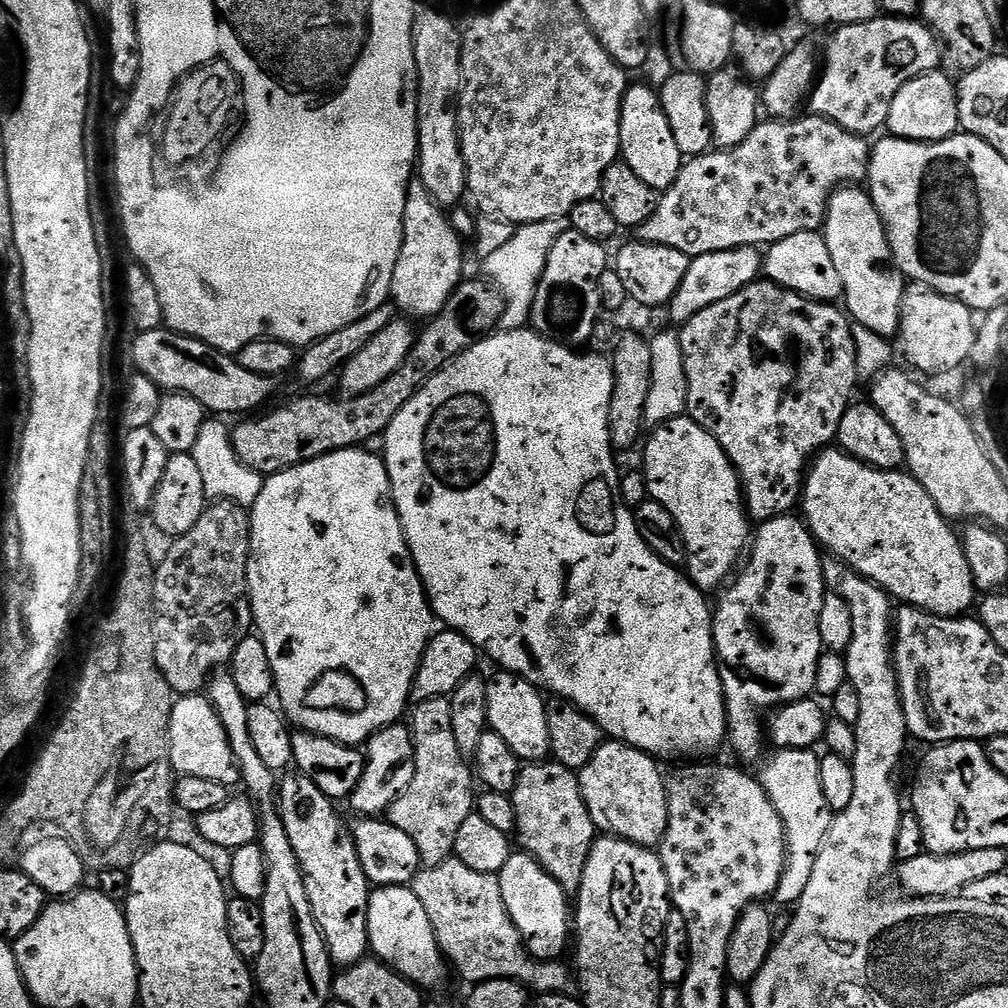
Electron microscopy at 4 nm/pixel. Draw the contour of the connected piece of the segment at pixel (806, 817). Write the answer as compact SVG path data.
M785 748L773 753L772 757L769 755L763 761L764 769L758 772L758 779L770 802L774 802L774 810L778 810L782 818L788 843L788 862L776 887L774 900L775 903L795 906L810 882L818 850L822 850L822 842L826 842L826 834L832 828L834 813L826 802L826 794L822 794L820 756L815 751L807 748Z

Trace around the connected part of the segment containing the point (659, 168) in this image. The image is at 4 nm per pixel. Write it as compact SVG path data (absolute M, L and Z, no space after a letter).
M636 84L633 88L632 85L625 87L620 103L620 156L623 163L628 164L630 170L634 170L634 174L638 174L638 178L642 178L642 182L646 182L646 186L650 186L658 194L663 194L670 186L674 186L684 167L686 158L678 150L678 142L674 142L670 122L666 122L666 114L660 105L660 93L655 87L647 88L644 84Z

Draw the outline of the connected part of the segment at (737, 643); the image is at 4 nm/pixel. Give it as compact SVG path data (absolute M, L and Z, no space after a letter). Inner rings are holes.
M799 515L775 516L772 520L763 521L757 528L760 529L757 532L755 529L754 539L750 544L750 555L747 557L748 565L747 560L743 565L744 573L742 568L739 575L723 589L725 592L720 605L715 605L712 642L716 650L720 681L724 687L724 702L728 710L727 743L732 743L733 750L742 759L759 761L765 755L764 740L766 744L766 724L763 719L760 721L760 715L764 711L767 713L769 710L793 704L795 700L803 700L813 695L818 662L825 651L818 630L818 614L822 614L826 585L821 549Z

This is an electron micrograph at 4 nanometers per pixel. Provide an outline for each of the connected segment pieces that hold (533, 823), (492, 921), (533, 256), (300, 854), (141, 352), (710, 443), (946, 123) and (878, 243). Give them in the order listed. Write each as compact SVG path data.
M528 762L521 767L518 782L510 795L516 814L515 835L520 836L519 847L536 859L555 878L558 886L562 886L564 892L579 893L582 886L582 874L590 858L590 850L598 839L598 830L582 798L579 775L573 769L555 762Z
M455 856L448 857L441 864L423 867L411 882L412 892L418 895L418 900L430 916L435 928L439 948L449 963L454 964L461 978L470 982L469 985L484 984L492 980L514 980L523 984L536 994L573 995L578 988L577 981L569 970L559 961L536 961L524 945L524 940L518 934L513 920L506 913L502 899L501 882L498 874L481 874L466 866Z
M564 218L519 225L506 246L502 246L496 253L490 254L490 258L482 261L483 275L500 288L504 295L504 313L499 322L501 329L522 328L531 321L534 296L542 278L542 270L546 266L546 258L554 242L558 242L558 238L562 238L562 234L569 231L569 228L569 221Z
M299 774L285 775L278 784L278 807L284 817L286 834L290 834L290 846L294 846L294 855L298 858L300 868L304 871L306 894L310 898L312 913L316 925L324 936L324 945L328 947L328 957L333 965L341 969L351 968L359 960L369 955L368 943L368 897L370 885L362 870L362 862L358 858L356 843L352 837L351 827L336 813L337 805L310 778Z
M161 326L149 332L140 332L137 337L132 344L135 371L150 378L150 382L157 384L165 393L181 392L190 398L198 398L209 413L225 417L252 414L260 410L255 408L262 407L276 392L277 377L254 374L254 370L242 367L235 355L211 348L193 336L184 336Z
M685 414L673 420L667 420L653 432L656 433L652 437L650 437L651 435L647 437L648 445L646 445L647 440L643 445L645 448L642 471L648 483L648 495L662 506L666 506L666 510L670 510L674 522L678 522L678 526L682 530L682 538L686 542L688 551L686 561L688 579L701 592L711 593L711 588L718 587L717 589L719 589L737 571L750 544L750 528L748 532L750 516L746 511L742 481L736 473L736 467L722 450L722 446L705 428L698 426L698 422L694 422L691 416Z
M944 70L927 72L902 86L890 102L887 131L899 140L945 140L961 131L959 120L957 85L944 73Z
M860 186L837 188L828 199L828 218L822 235L838 274L842 274L842 300L848 303L847 315L859 327L868 328L874 334L895 337L900 330L900 304L904 300L906 277L893 264L888 234L871 195Z

